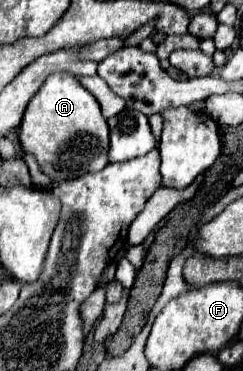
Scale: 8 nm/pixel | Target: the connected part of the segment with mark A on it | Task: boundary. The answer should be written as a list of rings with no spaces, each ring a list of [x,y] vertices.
[[[51,74],[45,86],[29,102],[21,130],[21,146],[35,154],[41,170],[51,180],[71,180],[87,172],[99,172],[109,162],[109,128],[107,120],[89,94],[73,74]]]

